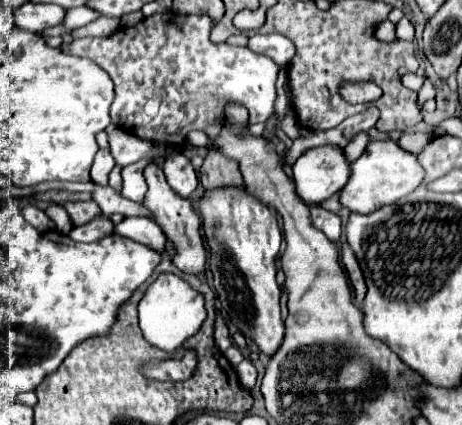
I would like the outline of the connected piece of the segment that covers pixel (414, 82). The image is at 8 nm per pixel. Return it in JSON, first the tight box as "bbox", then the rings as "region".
{"bbox":[401,73,424,92],"region":[[[407,73],[401,78],[401,82],[405,87],[418,92],[424,82],[424,79],[424,76],[416,73]]]}

